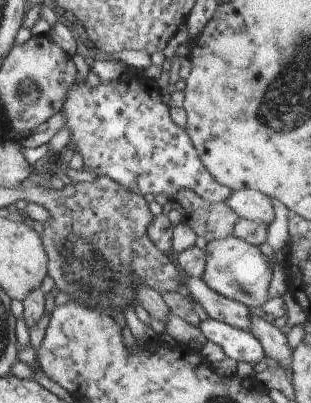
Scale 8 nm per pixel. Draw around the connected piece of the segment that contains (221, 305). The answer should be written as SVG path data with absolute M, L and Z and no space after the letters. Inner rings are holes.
M186 275L183 278L183 285L189 292L189 296L203 308L209 318L247 331L251 318L249 318L250 313L245 306L213 292L201 278L195 278L195 276L191 278Z

